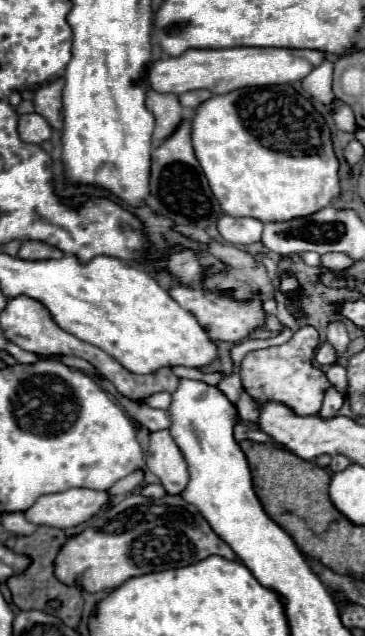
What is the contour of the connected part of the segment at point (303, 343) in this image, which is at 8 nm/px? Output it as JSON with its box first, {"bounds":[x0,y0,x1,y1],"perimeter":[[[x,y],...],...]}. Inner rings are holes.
{"bounds":[241,326,331,416],"perimeter":[[[303,326],[283,346],[271,346],[271,348],[249,352],[241,362],[241,380],[243,380],[245,392],[257,404],[275,400],[279,404],[287,404],[287,408],[291,408],[293,412],[299,412],[299,416],[317,414],[321,408],[323,396],[331,386],[327,376],[313,366],[313,354],[317,344],[319,344],[317,330],[313,326]]]}

